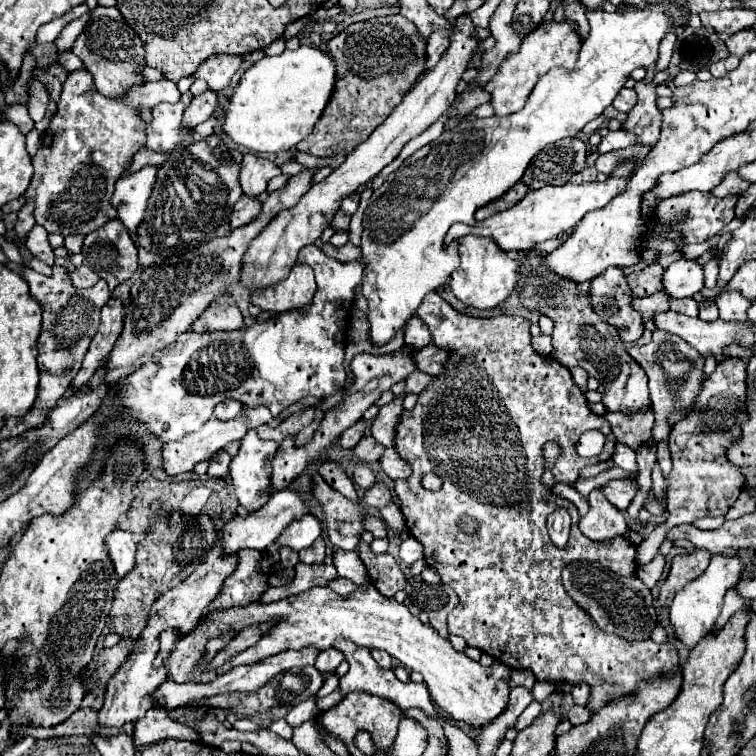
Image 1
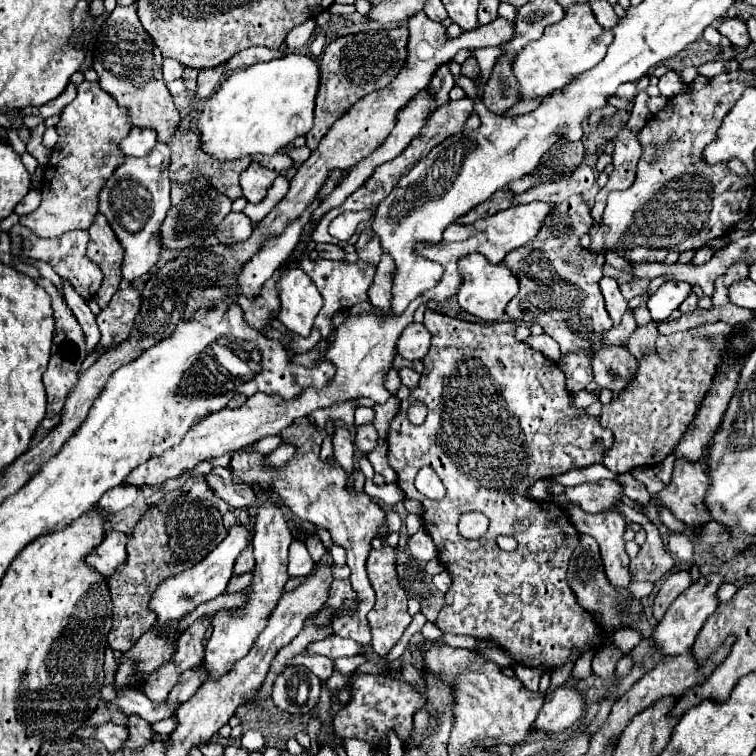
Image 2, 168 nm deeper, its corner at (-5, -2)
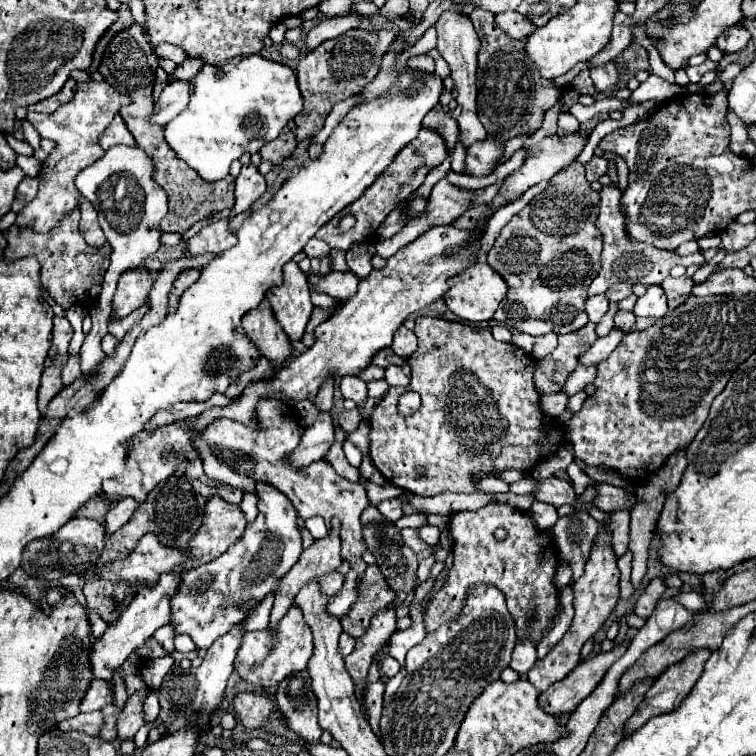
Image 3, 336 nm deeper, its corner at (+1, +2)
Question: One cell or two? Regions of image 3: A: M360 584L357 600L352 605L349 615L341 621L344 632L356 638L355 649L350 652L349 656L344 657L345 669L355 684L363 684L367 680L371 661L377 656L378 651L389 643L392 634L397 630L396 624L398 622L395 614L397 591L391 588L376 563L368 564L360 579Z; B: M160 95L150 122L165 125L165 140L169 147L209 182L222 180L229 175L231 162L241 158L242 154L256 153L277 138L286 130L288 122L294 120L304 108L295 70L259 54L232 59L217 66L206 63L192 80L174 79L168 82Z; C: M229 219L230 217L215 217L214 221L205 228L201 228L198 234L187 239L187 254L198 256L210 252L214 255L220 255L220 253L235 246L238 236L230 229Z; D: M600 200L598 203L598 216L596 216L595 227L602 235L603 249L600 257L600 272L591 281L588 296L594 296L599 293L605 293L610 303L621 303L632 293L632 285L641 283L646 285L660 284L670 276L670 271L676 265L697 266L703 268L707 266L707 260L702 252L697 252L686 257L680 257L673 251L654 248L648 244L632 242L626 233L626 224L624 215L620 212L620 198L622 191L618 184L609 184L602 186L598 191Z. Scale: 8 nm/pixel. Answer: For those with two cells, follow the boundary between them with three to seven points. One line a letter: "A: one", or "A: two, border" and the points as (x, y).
A: two, border (394, 606), (392, 605), (381, 610), (370, 621), (365, 633), (356, 639)
B: two, border (190, 81), (187, 105), (166, 125)
C: one
D: two, border (632, 284), (617, 282), (604, 292)

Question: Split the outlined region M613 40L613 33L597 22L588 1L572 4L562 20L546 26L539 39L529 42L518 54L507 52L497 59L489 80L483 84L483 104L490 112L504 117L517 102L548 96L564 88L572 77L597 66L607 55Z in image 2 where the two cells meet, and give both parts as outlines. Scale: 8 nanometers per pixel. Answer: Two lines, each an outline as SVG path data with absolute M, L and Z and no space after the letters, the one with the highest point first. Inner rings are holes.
M589 2L572 4L562 20L546 26L539 39L529 42L513 61L513 73L519 83L520 101L548 96L564 88L572 77L591 70L607 55L614 36L597 22Z
M515 52L502 54L491 70L489 80L483 84L483 104L498 116L506 116L505 112L520 102L519 83L512 68L517 56Z

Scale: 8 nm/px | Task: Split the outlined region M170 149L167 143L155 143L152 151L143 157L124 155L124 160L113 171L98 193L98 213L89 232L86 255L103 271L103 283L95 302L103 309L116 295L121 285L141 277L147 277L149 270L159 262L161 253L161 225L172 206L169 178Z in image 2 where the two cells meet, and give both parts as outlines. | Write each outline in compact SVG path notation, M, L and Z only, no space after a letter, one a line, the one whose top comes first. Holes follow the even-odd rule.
M155 143L152 151L143 157L124 155L124 160L113 171L98 193L98 213L109 222L119 244L123 247L121 264L122 284L147 277L149 270L159 262L161 253L161 225L172 206L169 178L170 149L167 143Z
M97 213L93 224L86 231L89 232L86 255L103 271L103 283L94 296L95 302L103 309L108 306L122 285L123 247L103 214Z

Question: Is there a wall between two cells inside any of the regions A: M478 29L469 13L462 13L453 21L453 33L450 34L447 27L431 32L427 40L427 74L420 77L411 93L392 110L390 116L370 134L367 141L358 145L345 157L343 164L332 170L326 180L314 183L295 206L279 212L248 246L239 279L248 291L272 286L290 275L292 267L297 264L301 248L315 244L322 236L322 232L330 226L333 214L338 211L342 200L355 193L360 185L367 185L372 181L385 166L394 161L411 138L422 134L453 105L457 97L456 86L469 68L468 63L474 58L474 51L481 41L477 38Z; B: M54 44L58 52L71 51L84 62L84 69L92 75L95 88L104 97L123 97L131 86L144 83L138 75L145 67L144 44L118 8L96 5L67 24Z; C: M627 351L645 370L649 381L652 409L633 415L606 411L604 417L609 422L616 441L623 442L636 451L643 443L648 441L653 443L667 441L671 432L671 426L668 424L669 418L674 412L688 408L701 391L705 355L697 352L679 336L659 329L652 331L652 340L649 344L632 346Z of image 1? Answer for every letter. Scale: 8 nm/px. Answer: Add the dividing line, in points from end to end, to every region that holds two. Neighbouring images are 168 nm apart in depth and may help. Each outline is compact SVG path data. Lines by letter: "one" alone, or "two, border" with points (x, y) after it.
A: two, border (450, 34), (449, 43), (443, 54), (433, 68), (427, 71)
B: two, border (91, 11), (89, 18), (71, 46), (71, 50)
C: two, border (652, 410), (654, 420), (651, 427), (651, 440)

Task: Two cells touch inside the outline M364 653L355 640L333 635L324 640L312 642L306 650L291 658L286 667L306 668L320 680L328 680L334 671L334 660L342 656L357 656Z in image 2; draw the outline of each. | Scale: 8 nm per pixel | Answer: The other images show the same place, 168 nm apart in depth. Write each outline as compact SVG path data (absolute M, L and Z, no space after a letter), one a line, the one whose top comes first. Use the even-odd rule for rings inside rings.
M333 635L324 640L312 642L306 649L310 655L323 655L330 660L341 658L342 656L357 656L364 653L361 645L355 640Z
M303 650L297 656L291 658L286 667L306 668L320 680L328 680L334 671L334 660L330 660L323 655L310 655L308 651Z

